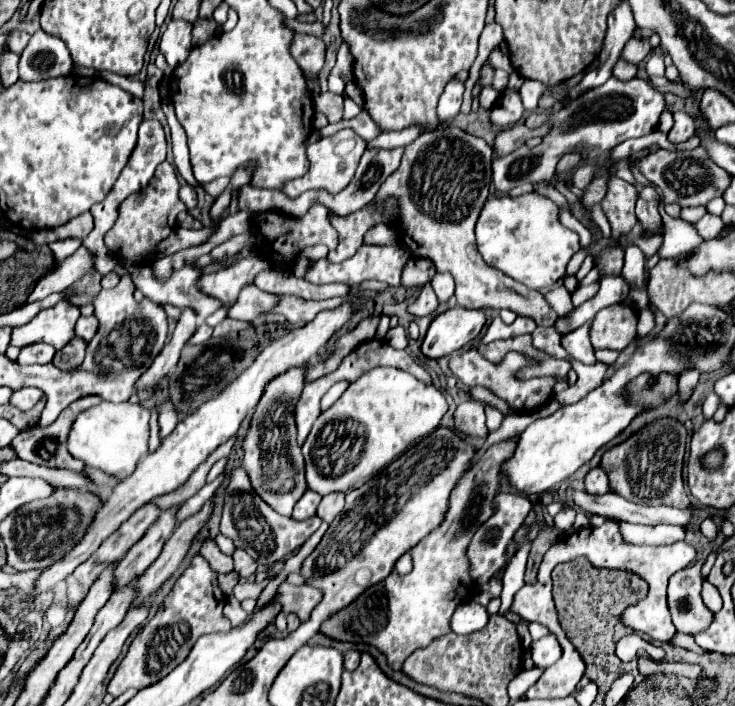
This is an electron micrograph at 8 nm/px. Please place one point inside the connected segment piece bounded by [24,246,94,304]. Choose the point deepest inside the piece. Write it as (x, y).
(70, 269)

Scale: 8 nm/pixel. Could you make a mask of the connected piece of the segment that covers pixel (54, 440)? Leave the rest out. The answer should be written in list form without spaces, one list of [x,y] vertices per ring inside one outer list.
[[[84,396],[84,398],[76,400],[76,402],[72,402],[72,404],[56,418],[56,422],[52,422],[50,426],[46,426],[46,428],[34,426],[34,428],[28,428],[28,430],[20,432],[20,434],[10,442],[10,448],[16,452],[16,456],[18,456],[20,460],[28,460],[28,462],[38,464],[38,466],[70,468],[70,470],[80,472],[80,470],[84,468],[84,464],[68,454],[68,450],[66,450],[66,438],[68,438],[68,432],[70,432],[70,426],[72,426],[72,422],[74,422],[74,418],[76,418],[80,412],[84,412],[86,408],[90,408],[90,406],[98,404],[98,402],[102,402],[98,396]]]

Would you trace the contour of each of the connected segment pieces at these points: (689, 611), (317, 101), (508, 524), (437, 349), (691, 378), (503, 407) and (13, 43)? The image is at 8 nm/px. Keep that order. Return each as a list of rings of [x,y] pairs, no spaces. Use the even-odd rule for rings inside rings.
[[[698,559],[692,566],[678,570],[668,582],[668,606],[676,632],[692,636],[712,622],[712,612],[704,606],[700,598],[700,571],[704,563],[705,559]]]
[[[322,92],[320,96],[314,98],[314,108],[324,112],[330,124],[342,120],[342,96],[338,96],[338,94]]]
[[[500,492],[496,496],[496,514],[492,516],[492,520],[488,520],[486,524],[482,524],[478,528],[478,532],[474,534],[470,546],[468,546],[468,558],[470,558],[470,574],[478,584],[486,584],[506,562],[506,550],[516,534],[516,530],[524,524],[524,518],[528,516],[528,512],[532,510],[532,502],[524,496],[524,494],[504,494]]]
[[[460,306],[446,310],[444,314],[436,316],[428,328],[422,344],[424,356],[442,358],[460,350],[480,334],[484,322],[486,316],[482,310],[468,310]]]
[[[688,370],[680,376],[680,384],[678,384],[678,402],[688,402],[688,398],[692,396],[696,384],[698,384],[698,372],[696,370]]]
[[[476,386],[472,388],[469,393],[473,400],[490,404],[500,410],[503,414],[515,414],[515,412],[512,412],[512,410],[508,408],[508,404],[506,404],[504,400],[492,394],[492,392],[490,392],[487,388]]]
[[[14,30],[8,34],[8,48],[16,54],[20,54],[24,50],[24,46],[28,44],[30,40],[30,34],[28,32],[22,32],[22,30]]]

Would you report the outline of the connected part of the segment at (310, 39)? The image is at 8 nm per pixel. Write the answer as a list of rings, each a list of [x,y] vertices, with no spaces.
[[[296,32],[290,52],[306,76],[318,76],[320,68],[324,66],[324,42],[320,38]]]

